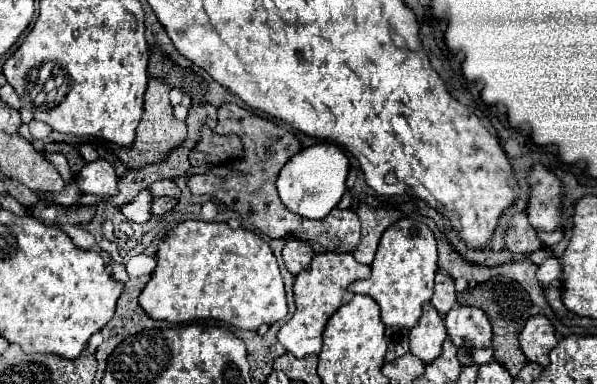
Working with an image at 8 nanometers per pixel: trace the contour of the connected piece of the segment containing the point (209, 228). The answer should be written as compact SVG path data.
M185 220L177 224L173 230L169 230L165 240L159 240L157 268L139 296L139 306L153 320L183 324L213 318L245 330L257 330L263 324L273 324L287 316L285 286L269 244L245 228L231 230L225 222L199 220Z

